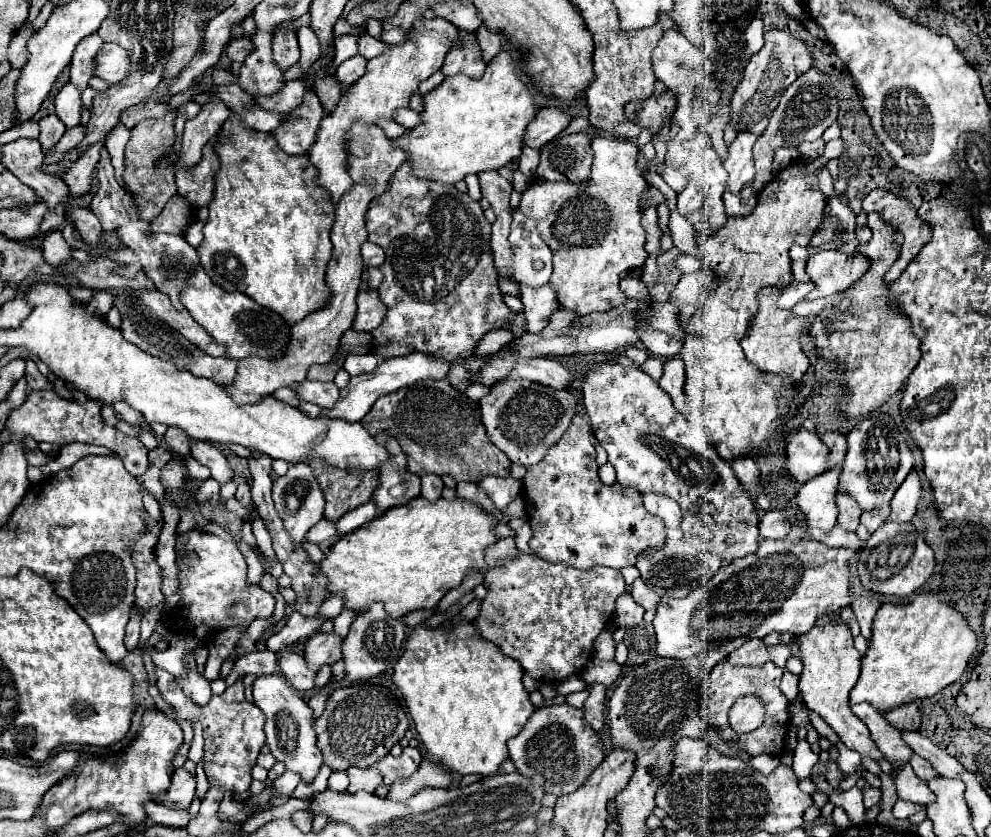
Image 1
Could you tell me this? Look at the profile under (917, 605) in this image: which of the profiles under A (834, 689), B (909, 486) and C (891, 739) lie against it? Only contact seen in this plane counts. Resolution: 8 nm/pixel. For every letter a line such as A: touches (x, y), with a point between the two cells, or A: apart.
A: touches (856, 682)
B: apart
C: touches (870, 705)

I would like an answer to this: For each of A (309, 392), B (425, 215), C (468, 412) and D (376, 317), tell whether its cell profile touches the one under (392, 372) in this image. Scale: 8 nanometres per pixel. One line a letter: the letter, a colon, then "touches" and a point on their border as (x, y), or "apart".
A: touches (335, 403)
B: touches (413, 353)
C: touches (400, 388)
D: apart

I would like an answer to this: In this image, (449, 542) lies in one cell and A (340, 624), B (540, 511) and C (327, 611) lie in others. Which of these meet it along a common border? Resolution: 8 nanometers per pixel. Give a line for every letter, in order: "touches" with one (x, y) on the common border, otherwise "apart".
A: touches (350, 610)
B: apart
C: touches (340, 595)

